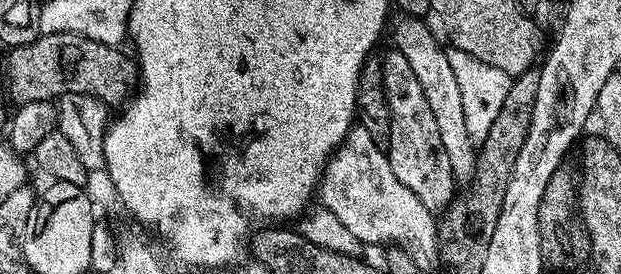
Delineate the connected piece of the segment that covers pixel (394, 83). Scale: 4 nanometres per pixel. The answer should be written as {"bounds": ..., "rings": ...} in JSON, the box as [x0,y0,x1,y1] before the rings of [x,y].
{"bounds":[381,48,455,212],"rings":[[[393,48],[389,55],[384,55],[381,85],[385,92],[385,103],[389,105],[387,153],[391,172],[395,172],[395,177],[406,188],[411,188],[419,200],[423,200],[423,208],[434,212],[446,210],[455,197],[451,164],[447,161],[447,152],[443,152],[443,140],[439,140],[435,116],[431,108],[427,108],[427,96],[423,96],[419,80],[413,77],[407,60],[403,60],[403,52]]]}

